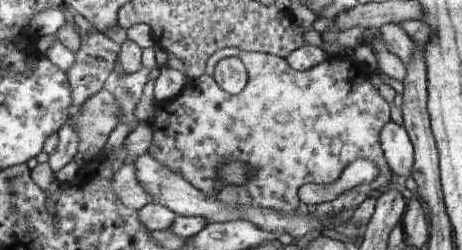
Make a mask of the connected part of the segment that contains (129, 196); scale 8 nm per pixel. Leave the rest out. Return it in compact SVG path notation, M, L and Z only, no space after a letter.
M134 163L123 165L112 178L116 195L128 207L141 210L146 204L155 202L154 196L139 182Z

